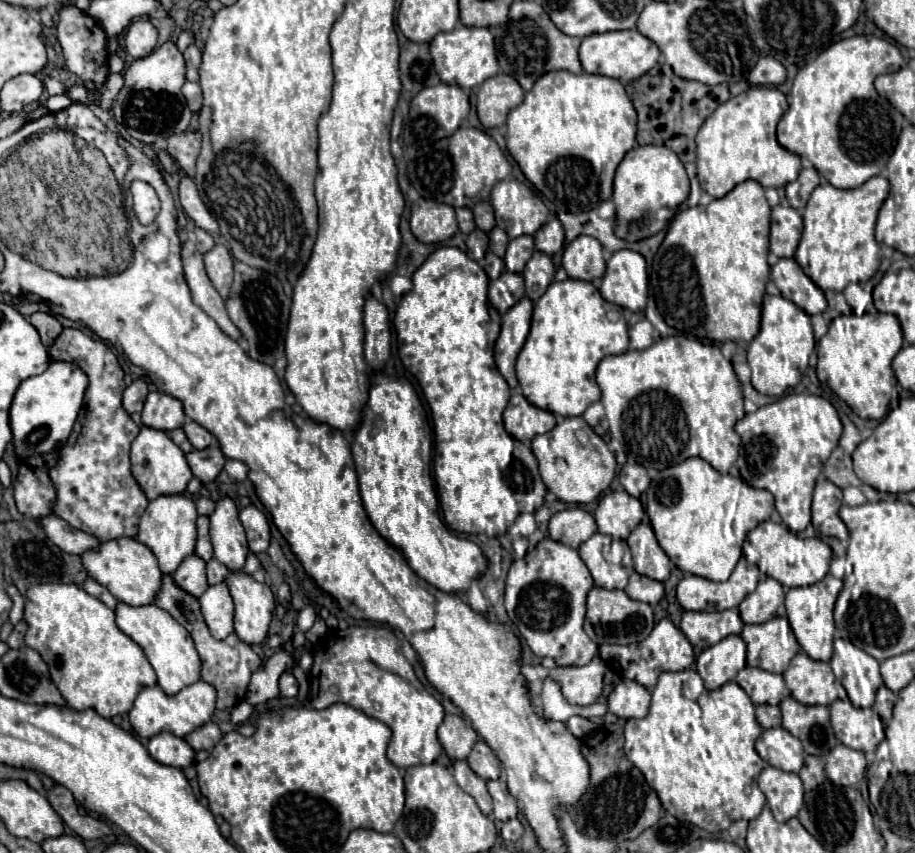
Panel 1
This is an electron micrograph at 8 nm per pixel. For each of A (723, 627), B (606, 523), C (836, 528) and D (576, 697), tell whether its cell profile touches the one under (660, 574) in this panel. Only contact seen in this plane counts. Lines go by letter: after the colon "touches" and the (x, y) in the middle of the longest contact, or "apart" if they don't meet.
A: apart
B: touches (635, 528)
C: apart
D: apart

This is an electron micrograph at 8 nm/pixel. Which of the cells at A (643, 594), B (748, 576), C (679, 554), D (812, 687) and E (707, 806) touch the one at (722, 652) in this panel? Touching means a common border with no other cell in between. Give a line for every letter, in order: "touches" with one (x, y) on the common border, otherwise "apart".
A: apart
B: apart
C: apart
D: apart
E: touches (705, 686)

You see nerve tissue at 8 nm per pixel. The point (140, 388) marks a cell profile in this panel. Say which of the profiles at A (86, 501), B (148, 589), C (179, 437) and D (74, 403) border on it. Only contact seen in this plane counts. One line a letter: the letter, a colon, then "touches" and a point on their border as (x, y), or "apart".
A: touches (123, 404)
B: apart
C: apart
D: apart

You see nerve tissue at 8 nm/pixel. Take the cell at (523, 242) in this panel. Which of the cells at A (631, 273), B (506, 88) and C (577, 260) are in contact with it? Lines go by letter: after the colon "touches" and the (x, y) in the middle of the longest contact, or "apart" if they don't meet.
A: apart
B: apart
C: apart

